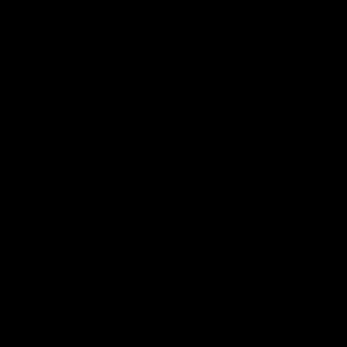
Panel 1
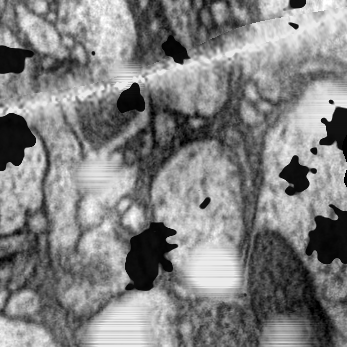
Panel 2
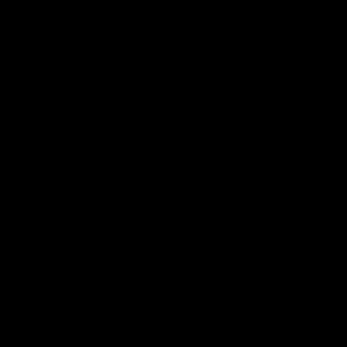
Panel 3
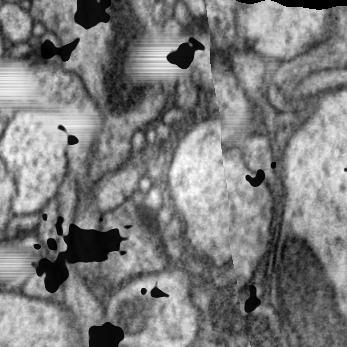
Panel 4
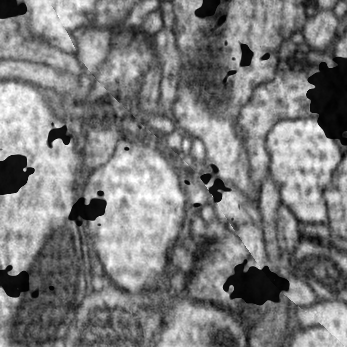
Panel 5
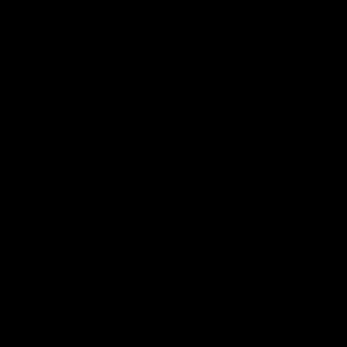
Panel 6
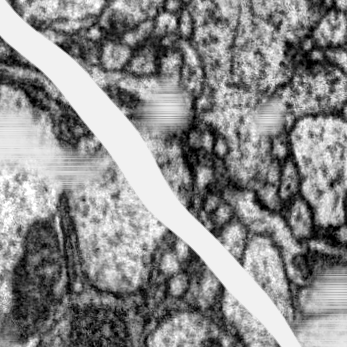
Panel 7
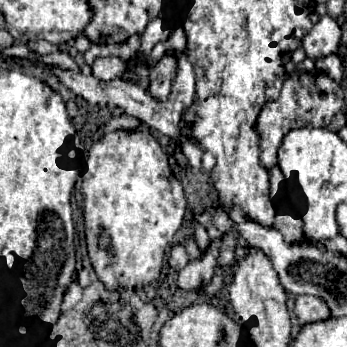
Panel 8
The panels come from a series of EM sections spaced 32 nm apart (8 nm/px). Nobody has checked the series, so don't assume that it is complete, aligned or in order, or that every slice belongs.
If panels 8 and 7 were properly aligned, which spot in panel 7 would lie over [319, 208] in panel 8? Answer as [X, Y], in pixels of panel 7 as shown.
[330, 197]

